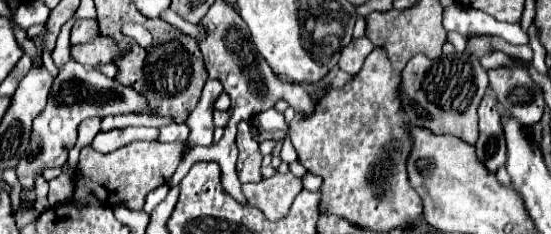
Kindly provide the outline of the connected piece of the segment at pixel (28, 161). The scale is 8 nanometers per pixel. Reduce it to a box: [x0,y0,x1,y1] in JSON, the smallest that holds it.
[17,60,147,188]

